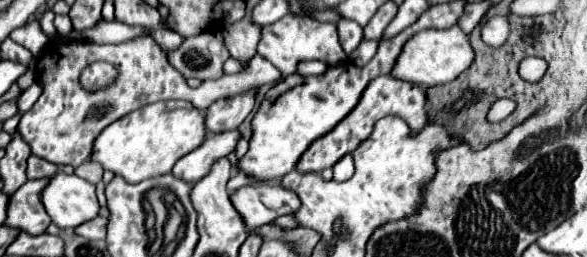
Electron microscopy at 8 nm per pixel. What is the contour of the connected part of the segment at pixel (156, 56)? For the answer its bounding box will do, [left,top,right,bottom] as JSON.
[17,36,281,168]

